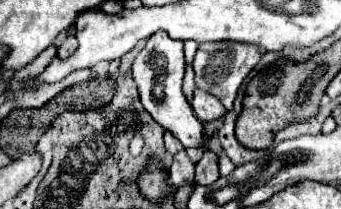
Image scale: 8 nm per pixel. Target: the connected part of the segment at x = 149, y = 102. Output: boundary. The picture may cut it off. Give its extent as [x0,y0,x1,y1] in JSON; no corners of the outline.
[133,32,205,148]

